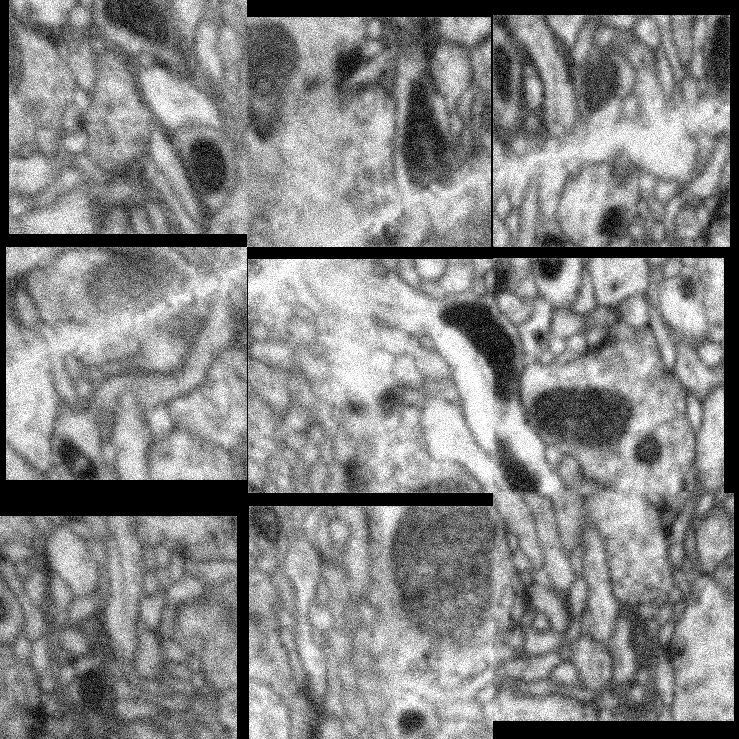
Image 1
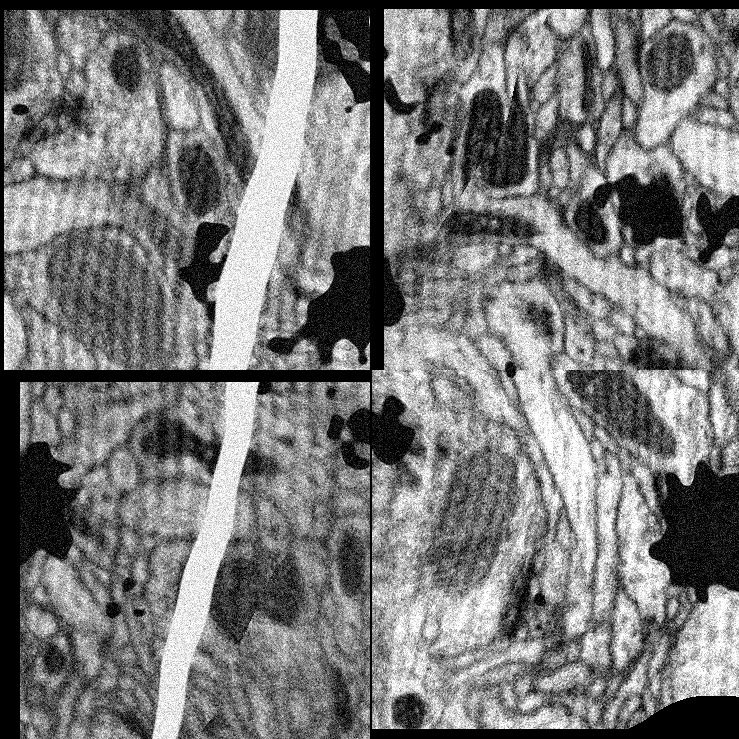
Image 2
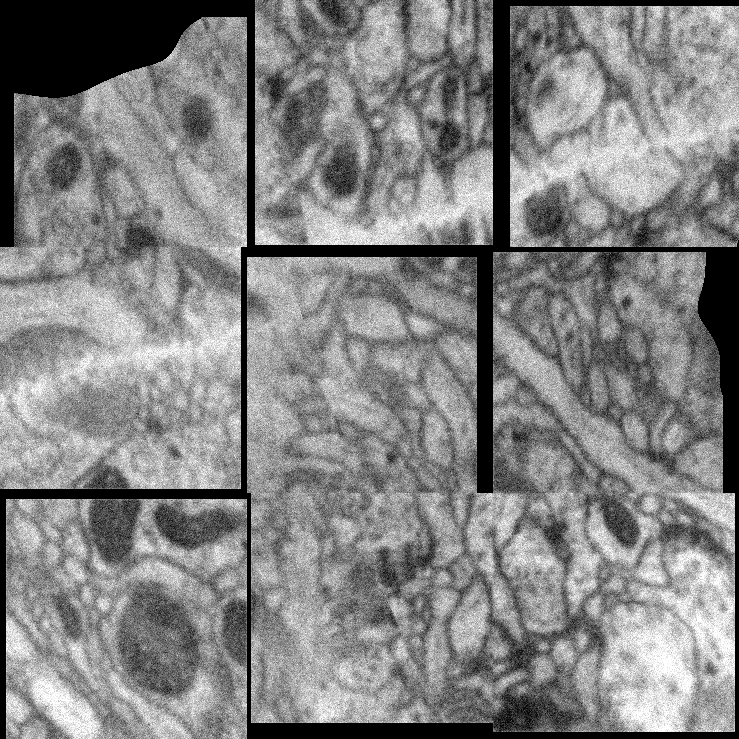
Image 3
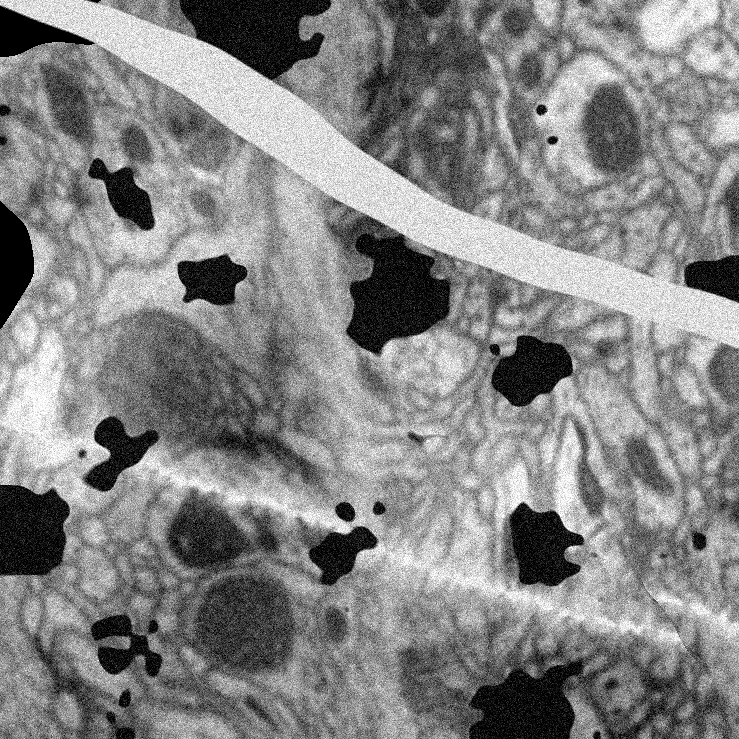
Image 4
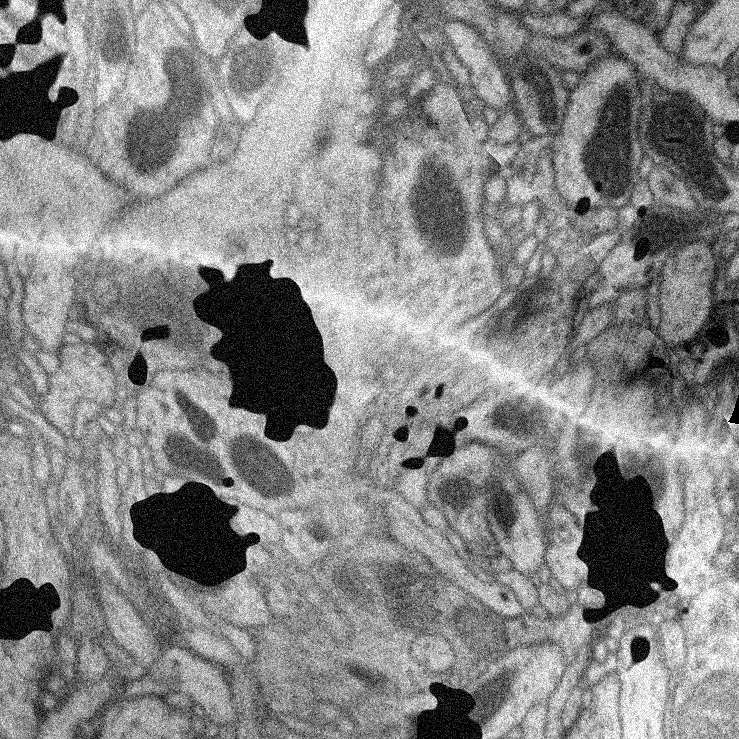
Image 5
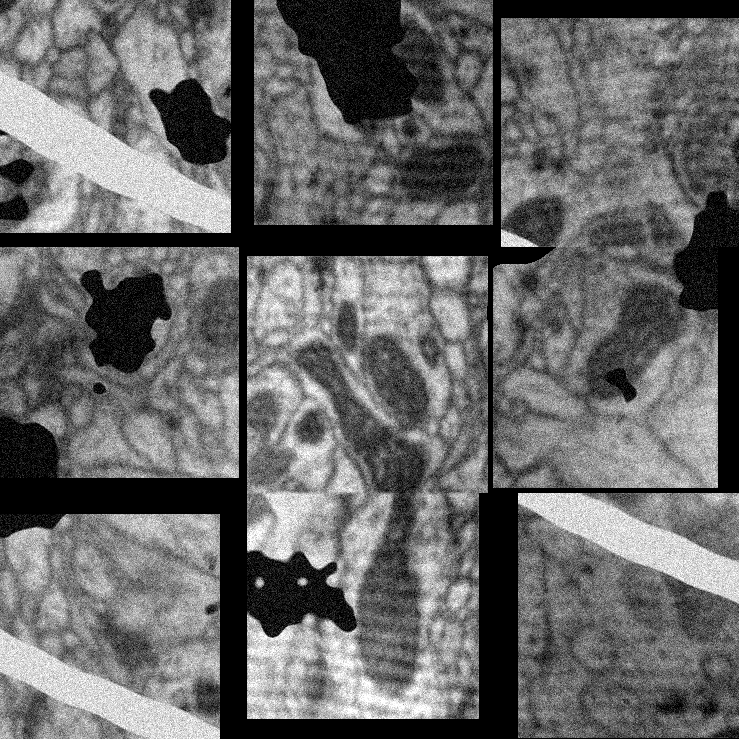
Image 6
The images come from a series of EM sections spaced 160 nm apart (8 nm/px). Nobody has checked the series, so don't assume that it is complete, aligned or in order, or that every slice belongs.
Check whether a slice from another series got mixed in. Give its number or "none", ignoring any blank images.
none

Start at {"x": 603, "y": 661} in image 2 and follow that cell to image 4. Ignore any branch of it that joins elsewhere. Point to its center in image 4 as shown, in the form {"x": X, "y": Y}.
{"x": 621, "y": 684}

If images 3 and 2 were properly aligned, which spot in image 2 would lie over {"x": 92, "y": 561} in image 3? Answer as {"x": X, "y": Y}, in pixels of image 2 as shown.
{"x": 134, "y": 496}

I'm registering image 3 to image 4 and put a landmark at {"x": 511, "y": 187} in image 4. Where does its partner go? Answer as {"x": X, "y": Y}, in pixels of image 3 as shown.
{"x": 419, "y": 199}

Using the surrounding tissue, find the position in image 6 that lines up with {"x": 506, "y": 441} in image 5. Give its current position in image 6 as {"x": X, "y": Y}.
{"x": 287, "y": 376}

